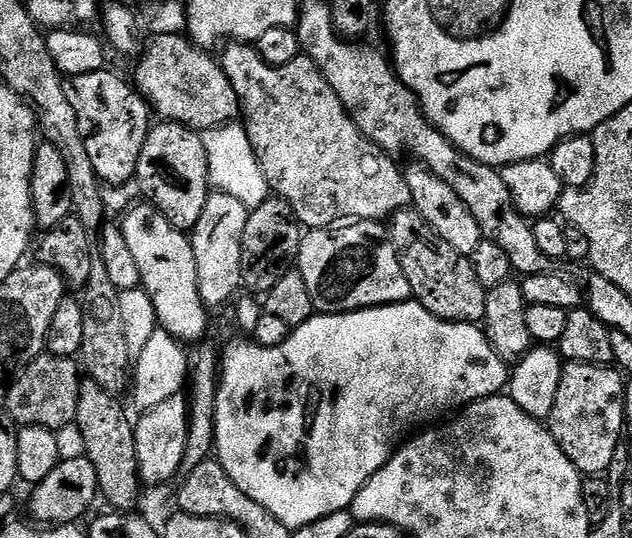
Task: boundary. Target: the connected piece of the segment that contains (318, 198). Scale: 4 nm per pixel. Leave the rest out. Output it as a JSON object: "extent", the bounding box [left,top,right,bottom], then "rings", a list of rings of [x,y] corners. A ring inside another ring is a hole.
{"extent":[221,41,411,229],"rings":[[[233,41],[227,42],[221,51],[222,68],[238,94],[240,115],[252,141],[252,149],[270,183],[270,190],[277,198],[290,202],[293,216],[303,228],[330,229],[343,221],[386,221],[411,206],[403,168],[398,168],[391,156],[356,129],[340,97],[336,97],[324,73],[320,73],[316,61],[300,54],[297,59],[277,67],[261,56],[257,46]]]}

